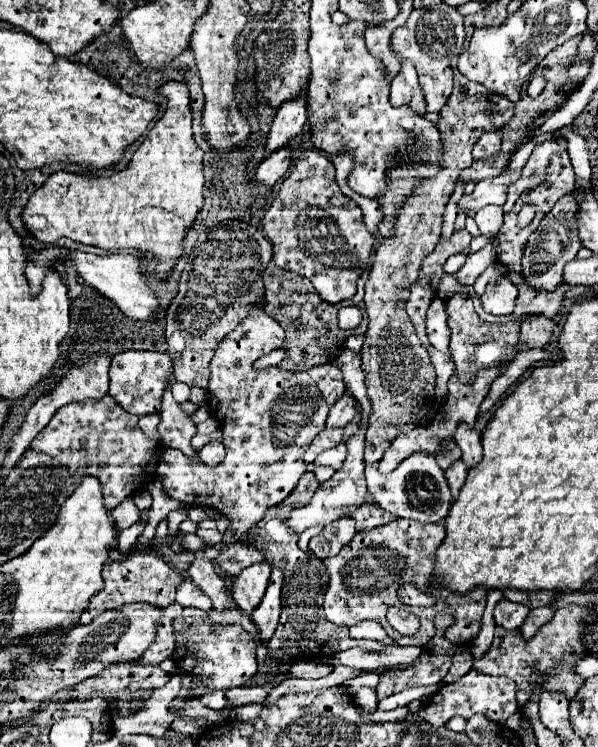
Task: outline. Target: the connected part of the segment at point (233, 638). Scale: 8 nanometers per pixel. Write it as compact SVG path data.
M187 607L183 614L174 620L174 632L177 636L177 648L173 650L173 660L183 672L201 676L207 688L227 690L233 686L243 686L257 674L255 660L255 642L247 630L239 624L231 626L213 626L204 610Z

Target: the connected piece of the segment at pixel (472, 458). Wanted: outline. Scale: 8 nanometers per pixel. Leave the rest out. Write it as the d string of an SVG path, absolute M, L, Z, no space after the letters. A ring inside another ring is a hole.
M461 424L461 426L457 426L455 442L459 444L459 448L463 452L463 460L465 460L467 468L475 466L481 460L483 450L481 450L481 432L479 430L469 428L469 424Z

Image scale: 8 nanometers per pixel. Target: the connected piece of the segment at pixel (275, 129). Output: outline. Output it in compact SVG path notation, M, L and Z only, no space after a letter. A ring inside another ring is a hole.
M297 96L297 100L285 102L279 110L277 116L271 124L271 130L265 140L265 154L271 154L283 146L289 144L289 140L303 136L303 128L307 124L305 116L305 100L307 96Z

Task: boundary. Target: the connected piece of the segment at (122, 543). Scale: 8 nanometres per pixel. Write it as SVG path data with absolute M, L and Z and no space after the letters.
M133 524L133 526L129 526L129 528L125 528L125 530L119 530L119 552L123 554L123 556L127 556L129 554L129 548L135 544L135 540L141 536L141 532L143 532L143 528L145 528L145 524Z

